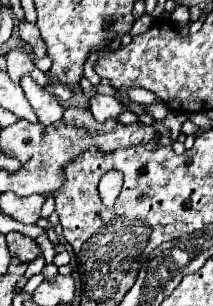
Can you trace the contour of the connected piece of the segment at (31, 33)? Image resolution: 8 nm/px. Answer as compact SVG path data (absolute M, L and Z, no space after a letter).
M20 20L20 24L18 24L18 34L20 34L20 38L22 38L24 42L28 42L28 44L34 48L34 54L36 54L38 58L44 56L44 40L40 38L40 32L38 32L38 28L36 28L34 24L30 24L30 22L26 22L26 20Z

